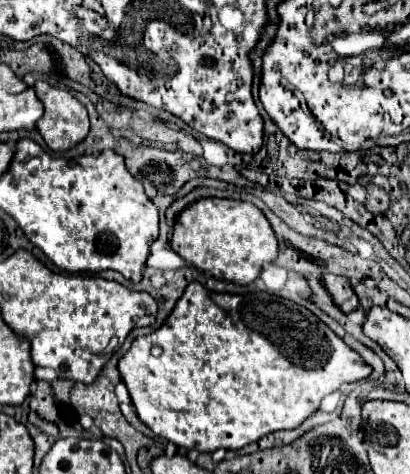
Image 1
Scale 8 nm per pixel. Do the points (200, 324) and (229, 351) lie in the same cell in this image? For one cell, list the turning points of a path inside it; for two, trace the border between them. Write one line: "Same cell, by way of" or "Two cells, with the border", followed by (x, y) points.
Same cell, by way of (221, 344)

